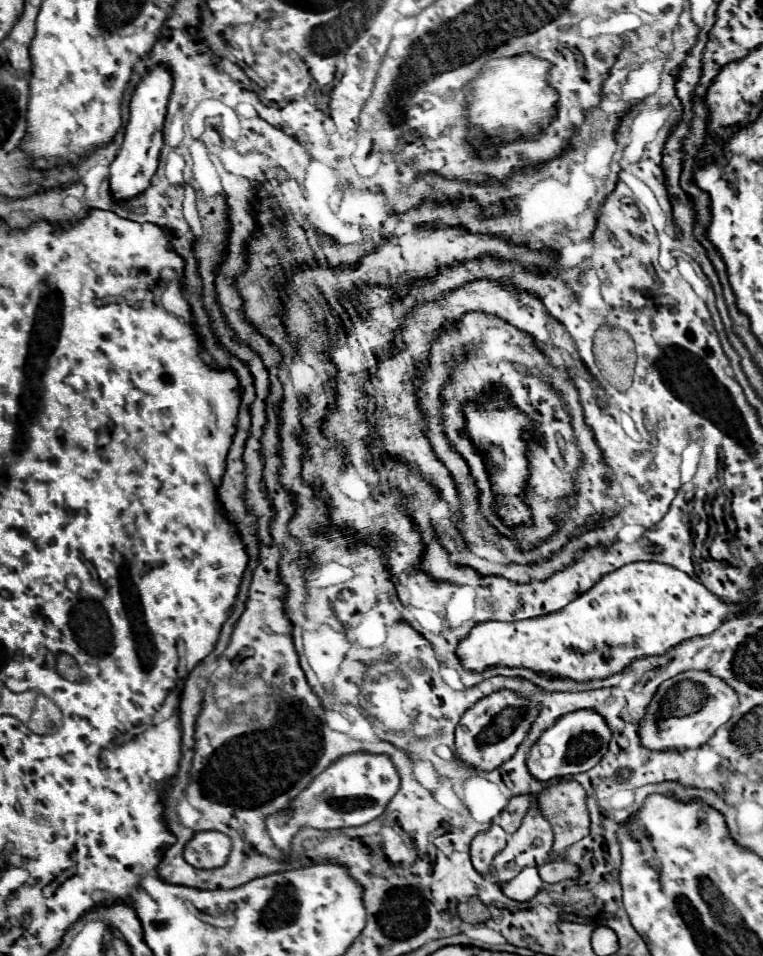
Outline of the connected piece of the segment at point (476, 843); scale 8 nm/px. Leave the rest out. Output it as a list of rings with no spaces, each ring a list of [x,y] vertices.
[[[491,825],[486,831],[480,831],[474,837],[470,847],[470,857],[473,867],[483,876],[490,873],[491,862],[498,853],[506,847],[506,831],[498,825]]]

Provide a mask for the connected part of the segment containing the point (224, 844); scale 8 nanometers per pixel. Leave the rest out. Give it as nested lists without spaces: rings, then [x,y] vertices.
[[[202,831],[196,833],[194,839],[186,845],[184,857],[190,865],[198,869],[214,869],[222,867],[228,859],[232,841],[220,831]]]

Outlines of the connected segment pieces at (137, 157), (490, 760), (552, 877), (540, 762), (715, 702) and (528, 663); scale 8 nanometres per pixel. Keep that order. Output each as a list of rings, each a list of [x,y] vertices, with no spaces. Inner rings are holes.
[[[154,65],[136,85],[130,99],[130,119],[126,125],[124,141],[114,163],[110,165],[110,187],[116,199],[132,199],[150,187],[158,167],[158,155],[162,149],[162,123],[170,91],[172,91],[172,71],[168,69],[168,65]]]
[[[502,689],[480,699],[474,707],[470,707],[464,713],[464,717],[456,727],[458,757],[476,769],[484,771],[498,769],[504,761],[508,761],[516,753],[518,745],[526,739],[532,721],[536,721],[538,713],[540,713],[540,703],[520,697],[516,691],[510,689]]]
[[[556,859],[552,863],[546,863],[546,865],[540,865],[538,871],[540,871],[542,881],[546,881],[546,883],[558,883],[558,881],[564,881],[564,879],[576,879],[580,875],[576,865],[562,863],[560,859]]]
[[[578,709],[566,713],[532,745],[528,755],[528,769],[538,781],[550,781],[552,777],[566,777],[588,771],[600,763],[608,751],[610,739],[612,733],[608,729],[608,723],[594,709]]]
[[[698,669],[684,671],[676,677],[666,679],[658,687],[638,733],[642,745],[646,745],[648,749],[696,749],[704,745],[716,733],[716,729],[732,717],[736,707],[736,691],[724,679]]]
[[[636,561],[604,575],[592,589],[570,601],[560,611],[534,619],[514,621],[514,623],[486,621],[476,625],[470,631],[470,635],[460,641],[456,653],[462,659],[464,667],[474,671],[482,671],[492,665],[508,665],[508,667],[528,667],[546,677],[560,675],[576,681],[588,681],[588,679],[610,677],[622,671],[630,661],[638,657],[662,655],[670,647],[690,637],[710,635],[714,629],[718,629],[724,623],[724,619],[738,613],[740,613],[738,607],[720,601],[716,595],[712,595],[704,585],[694,581],[684,571],[664,563]]]

